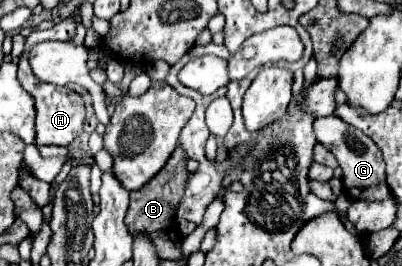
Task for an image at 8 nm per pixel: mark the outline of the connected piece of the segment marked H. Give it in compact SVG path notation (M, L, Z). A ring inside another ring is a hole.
M18 72L18 80L24 86L24 90L34 98L36 108L36 146L52 144L52 146L70 146L70 142L84 132L84 120L86 120L86 104L84 96L66 88L66 86L52 86L46 82L40 82L30 72Z

